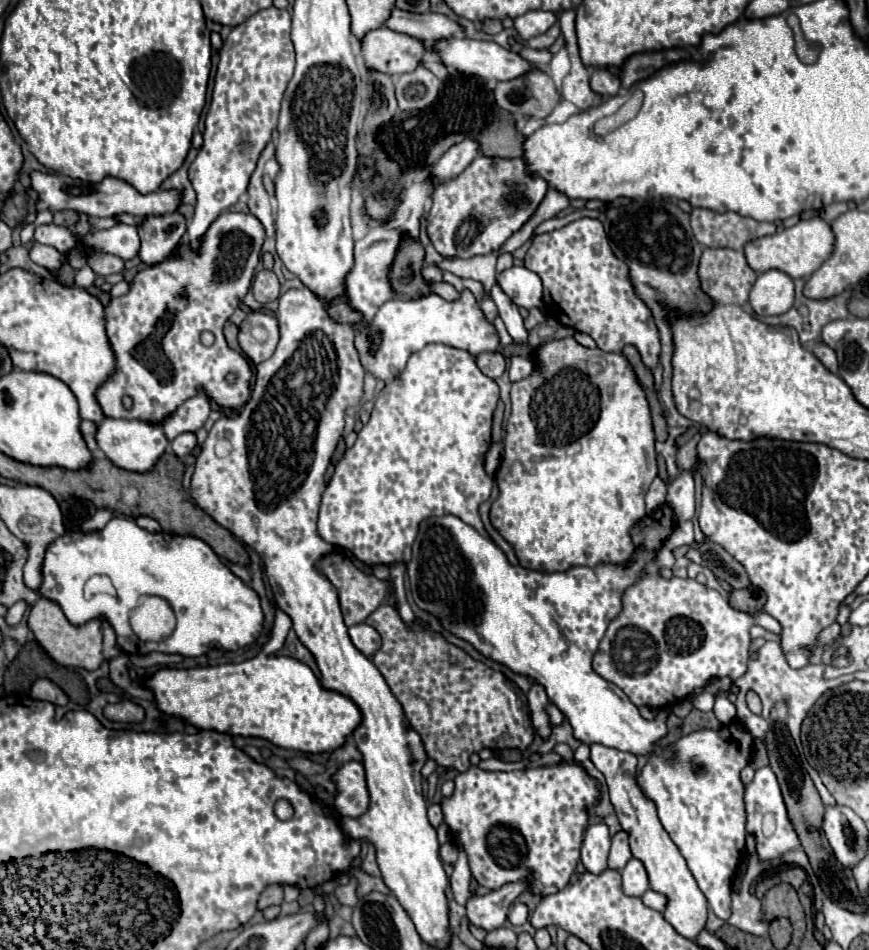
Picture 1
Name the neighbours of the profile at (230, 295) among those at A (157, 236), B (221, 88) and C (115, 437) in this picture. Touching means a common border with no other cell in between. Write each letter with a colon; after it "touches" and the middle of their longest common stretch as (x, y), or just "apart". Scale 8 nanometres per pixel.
A: touches (166, 256)
B: touches (204, 232)
C: touches (133, 419)

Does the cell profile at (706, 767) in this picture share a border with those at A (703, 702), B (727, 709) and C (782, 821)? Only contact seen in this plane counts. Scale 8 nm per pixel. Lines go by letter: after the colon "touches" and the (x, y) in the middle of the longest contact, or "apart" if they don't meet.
A: apart
B: touches (730, 722)
C: touches (744, 810)

